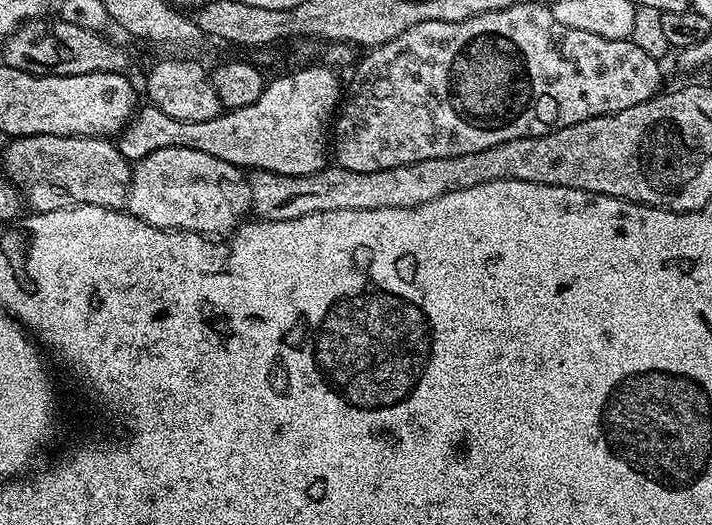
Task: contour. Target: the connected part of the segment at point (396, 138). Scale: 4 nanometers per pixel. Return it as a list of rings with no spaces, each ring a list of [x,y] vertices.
[[[517,2],[509,8],[483,12],[458,22],[418,22],[396,40],[377,44],[375,48],[363,54],[365,56],[360,65],[359,62],[355,65],[357,68],[352,81],[346,84],[346,91],[335,113],[334,127],[330,132],[330,148],[333,153],[336,151],[335,163],[346,170],[363,172],[390,170],[394,166],[413,164],[426,158],[450,158],[458,154],[474,154],[478,150],[486,150],[486,146],[498,146],[498,142],[510,142],[514,138],[527,136],[545,136],[550,134],[553,128],[574,126],[595,116],[605,116],[611,112],[626,110],[630,106],[638,106],[661,91],[659,68],[661,65],[656,58],[639,49],[631,39],[611,40],[602,38],[602,34],[590,34],[590,30],[574,30],[574,26],[562,26],[562,22],[554,18],[547,3],[544,5]]]

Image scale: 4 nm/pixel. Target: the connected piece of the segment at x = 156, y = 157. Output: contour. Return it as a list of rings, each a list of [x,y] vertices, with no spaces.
[[[180,147],[160,148],[133,163],[125,207],[132,216],[156,228],[197,232],[207,236],[226,236],[243,223],[244,214],[247,208],[249,211],[252,202],[251,191],[247,189],[246,182],[244,184],[242,175],[243,171],[232,163],[198,150]]]

